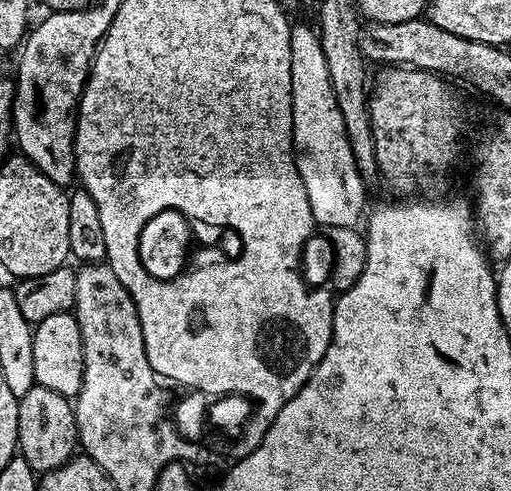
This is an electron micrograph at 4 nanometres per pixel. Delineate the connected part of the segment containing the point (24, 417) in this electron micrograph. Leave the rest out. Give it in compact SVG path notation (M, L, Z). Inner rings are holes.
M36 385L25 393L25 397L19 400L19 416L17 417L17 444L18 454L29 463L36 473L54 471L59 466L65 465L76 454L79 434L75 424L75 408L72 400L67 399L61 393L53 393L53 389L45 389Z

